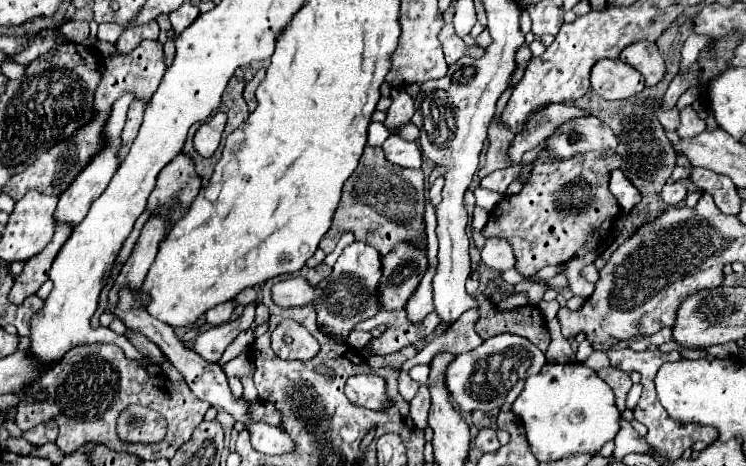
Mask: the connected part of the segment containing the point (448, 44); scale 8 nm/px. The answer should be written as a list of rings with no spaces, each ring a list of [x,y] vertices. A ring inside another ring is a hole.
[[[451,22],[443,26],[443,30],[439,32],[439,40],[441,40],[441,44],[443,44],[443,52],[445,52],[447,64],[457,62],[461,56],[473,56],[473,58],[483,56],[483,48],[479,48],[479,46],[467,46],[467,44],[455,34]]]

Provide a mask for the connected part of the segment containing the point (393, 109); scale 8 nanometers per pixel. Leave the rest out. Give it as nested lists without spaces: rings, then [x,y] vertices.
[[[393,88],[391,90],[391,106],[387,110],[387,120],[383,122],[389,130],[395,130],[397,126],[405,124],[411,120],[415,108],[413,108],[413,98],[403,90],[403,88]]]

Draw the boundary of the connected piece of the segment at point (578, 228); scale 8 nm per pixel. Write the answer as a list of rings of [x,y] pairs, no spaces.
[[[585,152],[563,162],[539,160],[523,190],[515,196],[503,196],[493,208],[483,236],[505,238],[515,252],[515,268],[525,276],[533,276],[549,264],[565,264],[585,244],[607,242],[615,218],[621,214],[619,202],[609,190],[611,172],[619,166],[621,156],[613,152],[611,156]]]

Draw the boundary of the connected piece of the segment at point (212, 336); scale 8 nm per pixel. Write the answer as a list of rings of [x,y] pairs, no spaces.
[[[249,302],[243,310],[243,314],[235,320],[235,322],[225,322],[217,328],[209,328],[205,332],[201,332],[195,342],[191,344],[191,348],[201,354],[207,362],[219,362],[219,358],[223,356],[225,348],[235,340],[235,336],[243,330],[247,330],[253,320],[255,320],[255,306],[257,302]]]

